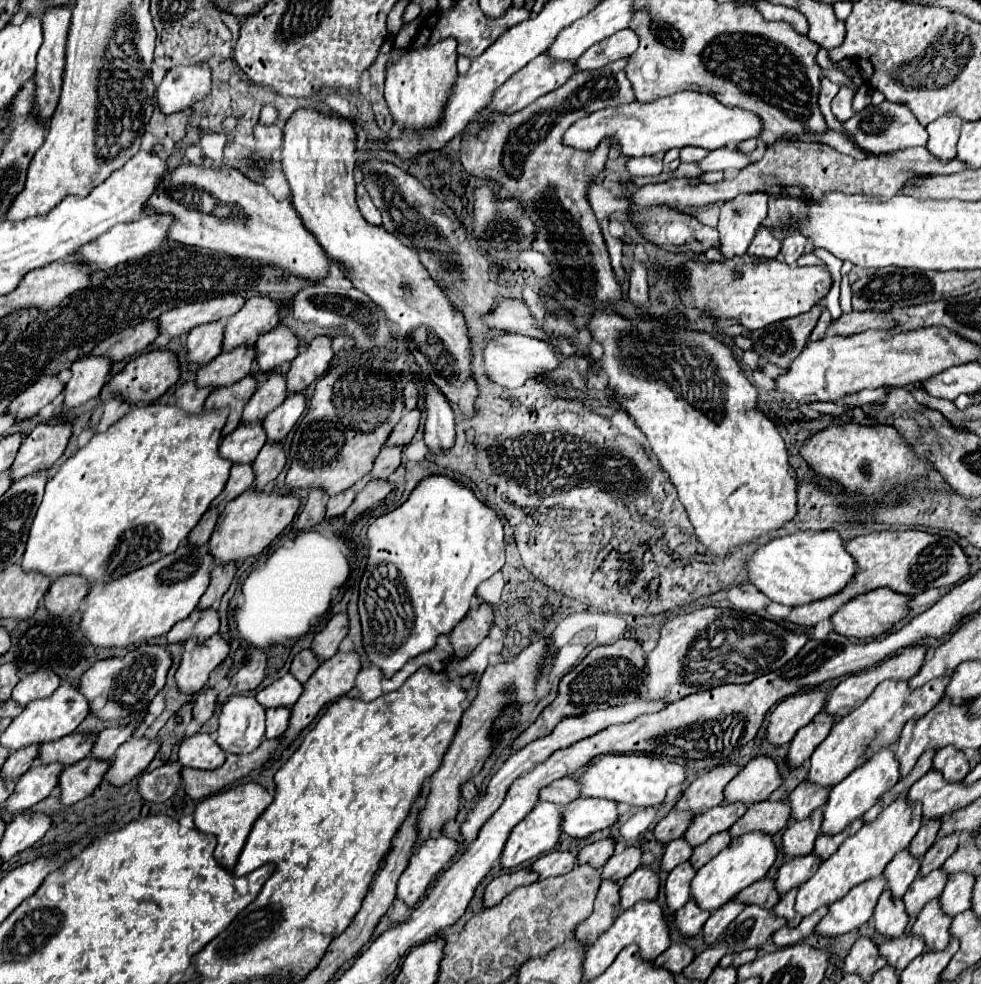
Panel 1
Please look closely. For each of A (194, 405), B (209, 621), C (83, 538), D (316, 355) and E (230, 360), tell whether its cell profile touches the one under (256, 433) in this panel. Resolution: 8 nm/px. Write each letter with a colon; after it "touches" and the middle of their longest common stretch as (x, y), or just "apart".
A: apart
B: apart
C: touches (220, 454)
D: apart
E: apart

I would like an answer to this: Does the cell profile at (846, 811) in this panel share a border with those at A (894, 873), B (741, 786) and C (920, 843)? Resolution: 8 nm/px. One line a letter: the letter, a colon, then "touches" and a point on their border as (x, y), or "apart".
A: apart
B: apart
C: apart

